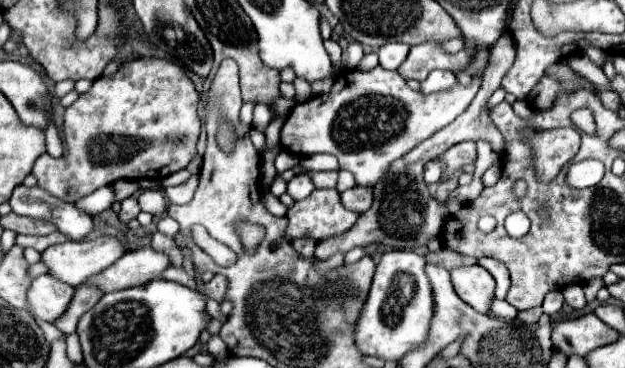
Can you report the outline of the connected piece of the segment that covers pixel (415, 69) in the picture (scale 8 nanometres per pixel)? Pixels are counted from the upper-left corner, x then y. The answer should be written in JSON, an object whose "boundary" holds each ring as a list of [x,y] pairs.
{"boundary":[[[428,41],[428,43],[410,47],[406,61],[396,71],[404,79],[424,81],[428,77],[428,73],[434,69],[448,69],[448,71],[456,73],[456,71],[464,69],[468,63],[470,63],[468,49],[456,53],[456,55],[450,55],[450,53],[444,53],[436,41]]]}

